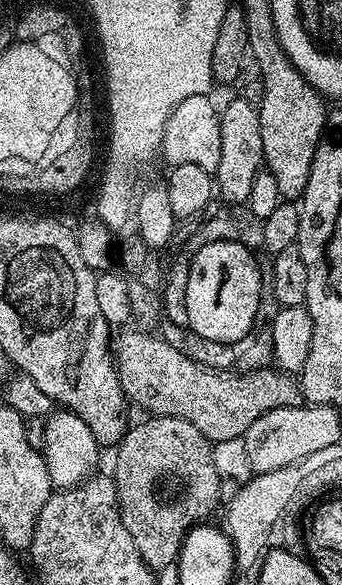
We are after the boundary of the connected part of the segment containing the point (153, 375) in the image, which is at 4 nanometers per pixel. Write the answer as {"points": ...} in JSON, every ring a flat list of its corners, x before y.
{"points":[[122,330,117,333,116,339,112,344,112,351,114,353,114,364,118,367,118,377,120,378,120,386,124,390,127,401,131,405,139,404,143,408,143,413,150,416,167,416,168,418,184,418,188,422,192,422,192,426,196,426,196,430,200,430,200,434,204,434,207,440,211,442,217,442,217,440,234,440,237,441,248,430,248,426,252,426,252,422,256,422,256,418,260,418,264,414,268,414,268,410,276,410,277,408,292,408,299,403,300,400,300,384,297,379,289,372,283,372,281,368,277,366,267,366,256,368,251,372,243,372,241,374,235,371,218,371,215,368,209,368,208,366,200,365,199,362,194,362,190,358,186,358,184,354,168,343,163,338,159,338,157,335,145,336,142,332,126,332,130,330]]}

